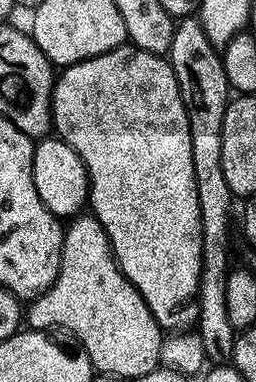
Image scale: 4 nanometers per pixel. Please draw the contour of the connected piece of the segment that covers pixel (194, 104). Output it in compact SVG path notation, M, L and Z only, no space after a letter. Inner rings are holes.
M198 17L180 19L174 27L172 44L167 55L176 74L183 96L183 104L188 116L188 127L191 128L192 171L195 172L196 192L199 195L201 220L201 272L198 290L198 320L195 330L201 341L206 359L212 365L222 365L227 354L232 353L236 331L227 318L226 276L231 268L229 263L229 218L235 196L227 187L226 177L222 170L222 126L226 104L231 97L231 87L226 80L220 53L203 29Z

